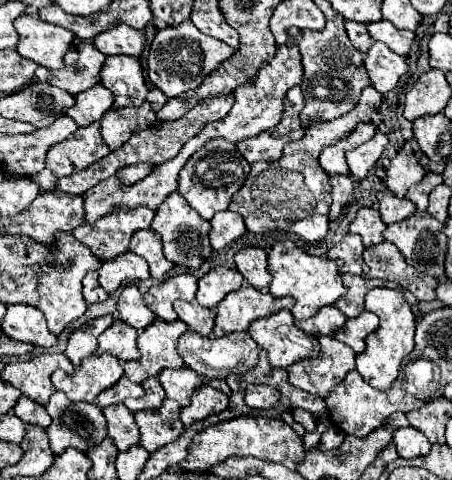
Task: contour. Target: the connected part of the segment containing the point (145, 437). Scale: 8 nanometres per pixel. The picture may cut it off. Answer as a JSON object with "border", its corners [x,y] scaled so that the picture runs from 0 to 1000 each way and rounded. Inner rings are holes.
{"border":[[[365,833],[361,846],[343,854],[312,854],[299,863],[303,888],[312,896],[312,929],[330,942],[383,921],[405,904],[405,879],[396,871],[400,846],[387,833]]]}

